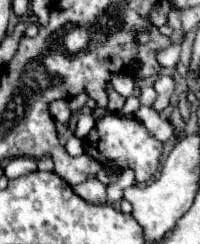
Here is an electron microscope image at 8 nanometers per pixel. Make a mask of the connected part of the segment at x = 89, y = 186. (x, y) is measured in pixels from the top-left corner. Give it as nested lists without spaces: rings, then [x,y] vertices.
[[[90,177],[88,181],[84,181],[80,185],[74,185],[72,189],[78,197],[82,197],[88,203],[96,203],[96,205],[106,203],[106,187],[96,177]]]

